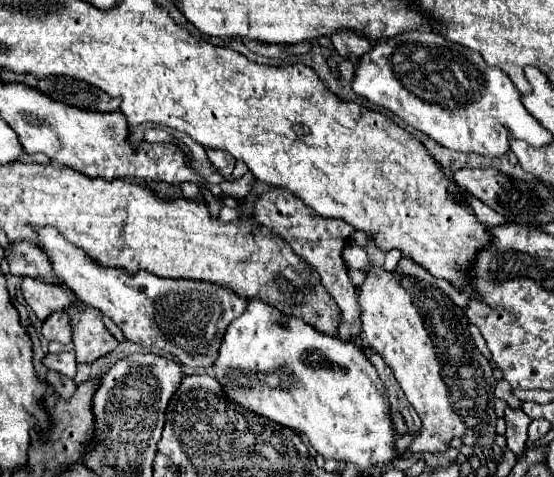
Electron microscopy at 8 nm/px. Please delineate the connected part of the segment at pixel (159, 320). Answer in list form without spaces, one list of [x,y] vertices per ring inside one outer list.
[[[53,226],[33,228],[33,232],[39,238],[39,244],[35,246],[51,260],[53,272],[77,294],[77,298],[81,298],[81,302],[111,318],[127,340],[145,348],[163,350],[185,366],[211,366],[227,326],[239,318],[249,304],[249,298],[211,282],[157,278],[149,272],[129,274],[115,266],[101,266],[81,248],[67,242]]]

